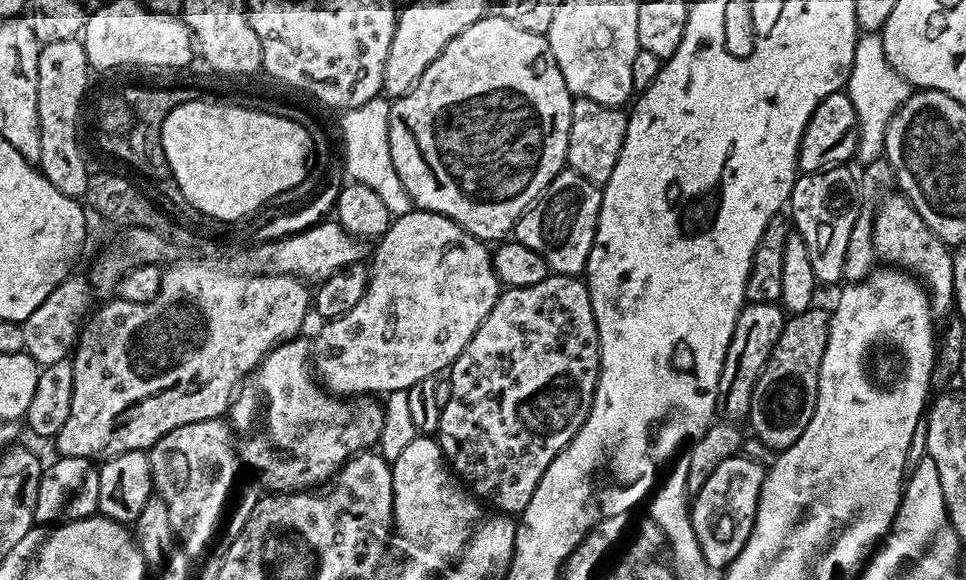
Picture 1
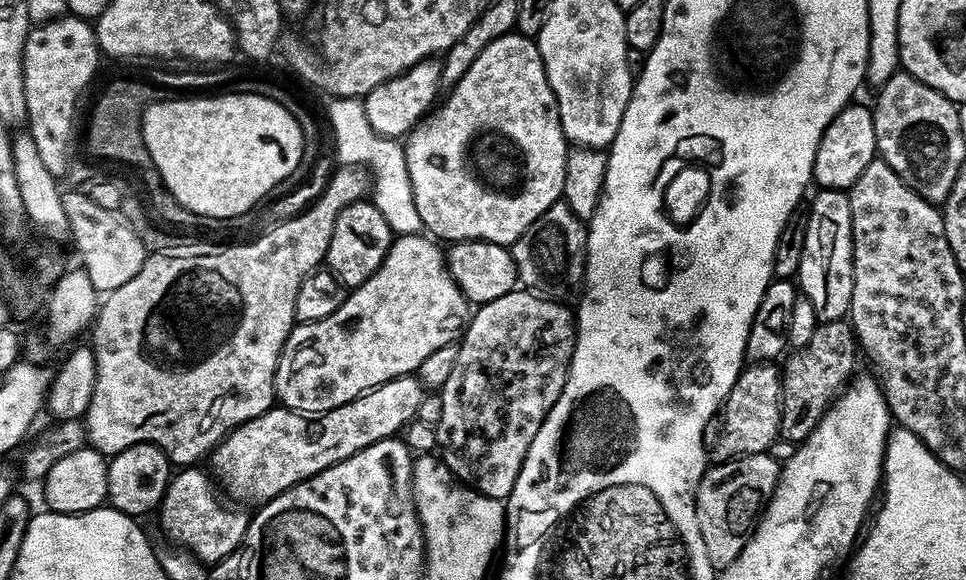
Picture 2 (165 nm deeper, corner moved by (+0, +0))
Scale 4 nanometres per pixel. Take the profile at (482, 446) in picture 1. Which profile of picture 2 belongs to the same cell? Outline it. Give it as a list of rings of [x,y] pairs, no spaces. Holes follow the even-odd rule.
[[[513,290],[502,294],[502,298],[494,298],[494,302],[479,305],[471,313],[470,319],[459,337],[459,348],[457,358],[454,361],[454,368],[438,392],[438,395],[442,398],[442,418],[434,425],[434,432],[436,432],[437,442],[440,443],[441,453],[439,452],[439,455],[442,457],[442,462],[449,467],[452,475],[461,484],[467,484],[469,488],[476,489],[484,496],[489,496],[501,502],[507,501],[514,482],[520,473],[522,462],[528,453],[530,442],[538,434],[542,422],[548,417],[548,411],[554,406],[554,402],[558,402],[558,398],[566,386],[568,371],[572,365],[572,355],[576,349],[576,316],[573,309],[571,312],[564,304],[567,303],[556,298],[549,298],[544,294],[537,294],[532,290]]]

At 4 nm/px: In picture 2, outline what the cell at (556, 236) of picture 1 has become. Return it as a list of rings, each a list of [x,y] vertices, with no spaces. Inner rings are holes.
[[[557,202],[547,208],[510,246],[516,275],[525,289],[552,298],[575,297],[584,279],[586,224],[574,215],[570,206]]]

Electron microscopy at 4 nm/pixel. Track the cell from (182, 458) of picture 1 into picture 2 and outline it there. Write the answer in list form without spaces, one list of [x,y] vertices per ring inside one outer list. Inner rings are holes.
[[[409,374],[396,376],[392,380],[380,384],[377,388],[371,388],[369,392],[356,396],[342,406],[331,408],[330,411],[313,415],[311,418],[305,413],[294,412],[291,408],[273,406],[258,418],[248,420],[245,424],[239,424],[237,428],[233,428],[221,439],[210,456],[210,461],[212,460],[211,475],[221,489],[224,487],[233,496],[233,498],[231,497],[233,501],[244,506],[267,504],[268,501],[273,500],[288,488],[294,487],[301,480],[306,480],[309,476],[334,466],[350,454],[358,454],[358,450],[379,440],[395,437],[399,433],[396,431],[408,419],[411,421],[415,417],[424,395],[426,395],[425,387],[415,375]]]

